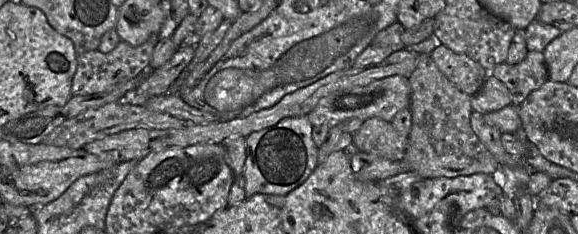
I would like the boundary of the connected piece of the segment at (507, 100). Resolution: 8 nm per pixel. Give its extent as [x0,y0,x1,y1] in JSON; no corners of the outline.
[471,74,512,114]

